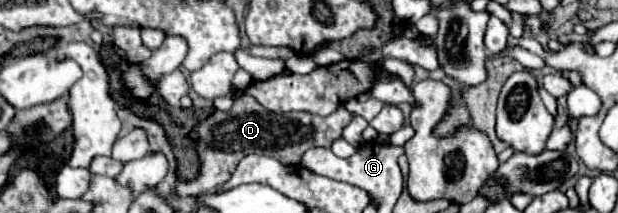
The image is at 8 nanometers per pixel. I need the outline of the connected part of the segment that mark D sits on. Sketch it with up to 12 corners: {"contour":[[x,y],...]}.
{"contour":[[235,99],[191,133],[201,171],[177,195],[221,187],[251,153],[299,165],[309,147],[331,147],[349,125],[271,113]]}

